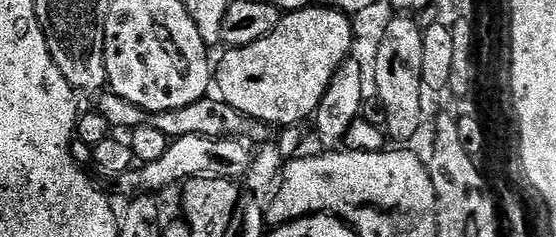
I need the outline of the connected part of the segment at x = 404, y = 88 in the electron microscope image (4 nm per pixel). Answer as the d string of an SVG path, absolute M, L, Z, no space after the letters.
M395 17L389 25L385 39L377 54L377 65L373 74L383 111L387 114L385 131L388 136L400 135L407 139L423 127L423 95L421 57L424 28L415 24L411 17Z

